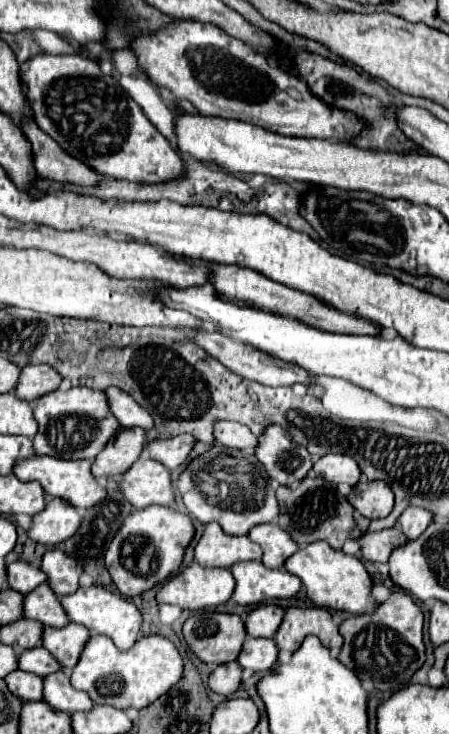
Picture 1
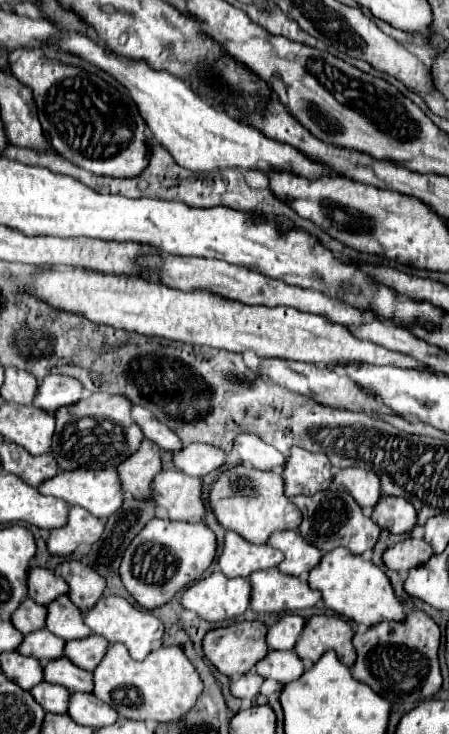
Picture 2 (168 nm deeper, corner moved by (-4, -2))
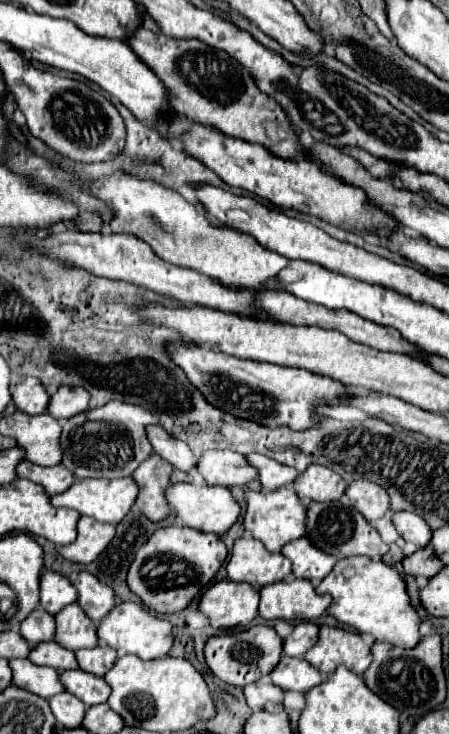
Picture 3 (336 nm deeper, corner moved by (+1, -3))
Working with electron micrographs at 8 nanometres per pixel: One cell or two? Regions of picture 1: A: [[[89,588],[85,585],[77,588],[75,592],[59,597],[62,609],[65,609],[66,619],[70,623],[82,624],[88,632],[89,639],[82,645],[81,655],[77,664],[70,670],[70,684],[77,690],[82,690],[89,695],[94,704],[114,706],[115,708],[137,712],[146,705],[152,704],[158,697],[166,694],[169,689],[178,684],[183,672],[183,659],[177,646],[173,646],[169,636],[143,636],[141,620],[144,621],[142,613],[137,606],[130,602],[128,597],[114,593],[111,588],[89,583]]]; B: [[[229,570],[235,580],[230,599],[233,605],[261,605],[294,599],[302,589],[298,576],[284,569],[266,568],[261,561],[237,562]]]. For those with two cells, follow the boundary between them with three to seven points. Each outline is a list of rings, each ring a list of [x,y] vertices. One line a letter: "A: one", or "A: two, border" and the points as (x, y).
A: two, border (90, 633), (101, 633), (107, 636), (123, 650), (130, 646), (139, 636)
B: one

